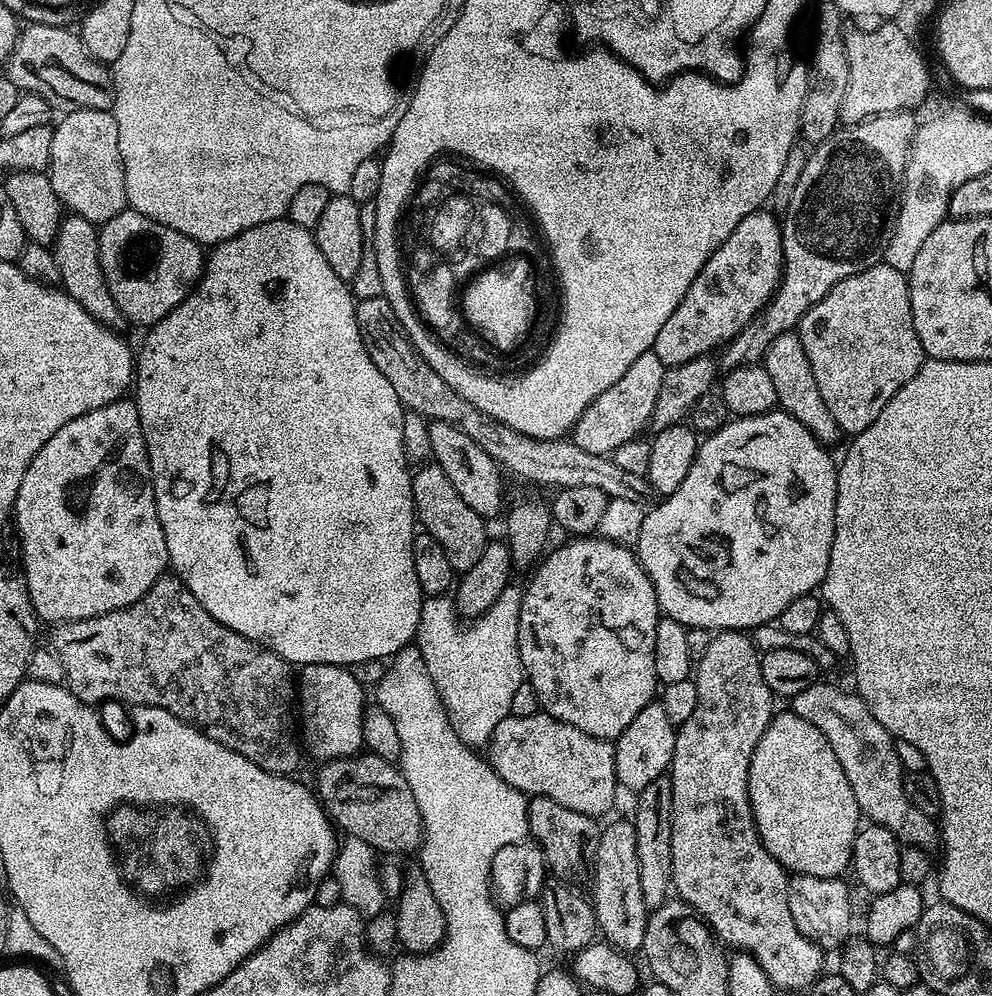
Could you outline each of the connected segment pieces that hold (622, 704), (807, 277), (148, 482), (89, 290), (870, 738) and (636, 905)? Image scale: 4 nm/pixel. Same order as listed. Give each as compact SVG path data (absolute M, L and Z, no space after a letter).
M596 534L568 538L565 541L561 548L554 549L553 547L543 557L531 573L533 576L528 589L526 587L523 589L520 602L520 625L518 626L518 646L522 666L527 683L532 684L541 709L549 716L566 722L599 740L615 741L616 737L622 734L622 730L626 730L626 726L630 726L630 722L634 722L634 718L642 714L644 707L653 703L658 692L658 681L654 674L654 634L662 615L660 603L646 570L640 565L640 559L636 557L635 551L629 545L606 540Z
M900 111L892 115L875 116L860 124L841 126L834 135L811 149L802 170L802 178L798 178L798 186L794 186L794 194L782 216L784 268L780 272L776 295L734 339L723 345L718 356L721 373L733 372L742 366L763 364L766 350L770 350L770 346L782 334L797 331L806 310L822 302L822 298L826 298L828 291L838 286L842 278L850 278L850 274L858 274L883 261L884 251L895 228L904 168L918 127L918 120L912 116L911 111Z
M131 399L115 400L98 410L90 410L86 414L66 422L66 426L62 426L62 430L58 430L58 434L54 434L54 438L50 438L50 442L46 442L42 446L42 450L38 450L38 454L34 454L34 462L30 462L30 466L22 478L22 486L18 486L14 509L14 528L15 524L14 536L20 546L24 581L37 617L43 623L45 620L49 626L69 624L75 620L85 620L114 610L122 610L142 599L150 590L150 586L154 586L154 582L158 582L158 578L169 571L166 538L162 534L162 522L158 522L158 510L154 502L154 486L152 485L152 471L148 465L148 451L138 418L138 410Z
M68 214L61 219L54 247L51 249L60 271L58 284L66 295L80 303L86 314L90 314L90 318L102 322L107 328L120 330L125 327L126 321L118 302L114 302L114 294L110 294L110 286L106 286L98 250L99 241L97 225L90 223L86 218Z
M818 682L807 690L802 690L802 694L791 697L790 711L798 714L800 718L806 718L806 722L810 722L810 726L818 726L818 730L822 730L822 734L830 742L834 754L838 754L838 762L842 762L842 770L846 770L846 778L850 778L850 790L854 790L854 798L858 798L860 815L865 821L878 826L886 826L886 830L890 830L890 834L894 834L901 845L913 844L919 848L935 849L935 844L936 847L938 844L937 821L931 816L922 814L922 810L918 810L918 806L914 806L914 802L910 802L910 798L906 798L904 789L906 773L898 758L896 740L886 730L886 726L882 726L882 722L878 722L878 718L874 718L874 714L870 714L866 702L859 694L852 690L843 692L842 689L835 688L832 684L824 683Z
M631 819L616 820L601 829L592 880L597 927L605 941L627 954L641 951L650 914L639 883L637 830Z

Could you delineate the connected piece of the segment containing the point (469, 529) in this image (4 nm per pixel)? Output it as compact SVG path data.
M424 462L420 469L412 472L412 497L416 503L416 519L419 527L429 532L434 539L446 550L446 558L450 558L450 566L458 574L463 574L482 558L482 550L490 542L485 517L474 514L470 506L450 486L446 478L446 470L434 462Z

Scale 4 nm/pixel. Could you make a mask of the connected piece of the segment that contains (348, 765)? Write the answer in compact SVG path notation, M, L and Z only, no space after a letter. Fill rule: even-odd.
M357 754L343 756L340 760L329 760L319 765L315 773L314 791L320 797L325 812L333 825L341 833L354 839L361 839L377 853L389 852L389 857L400 858L403 852L415 853L424 839L424 822L418 810L418 802L414 802L414 794L406 782L403 772L397 765L386 762L380 756Z

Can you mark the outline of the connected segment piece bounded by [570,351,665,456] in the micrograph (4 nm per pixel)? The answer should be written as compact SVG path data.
M654 351L646 354L638 354L638 359L627 368L626 374L610 386L610 390L602 390L590 406L578 418L578 422L572 427L570 439L586 450L586 454L598 454L599 456L611 456L626 442L637 439L643 428L647 429L652 422L654 404L658 402L658 392L662 390L662 378L665 366L662 358Z

